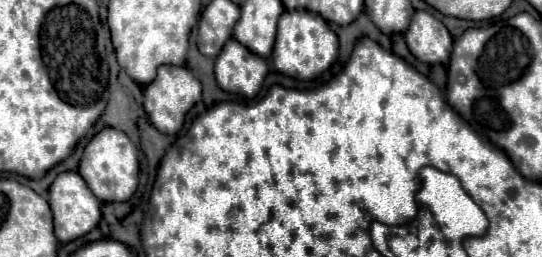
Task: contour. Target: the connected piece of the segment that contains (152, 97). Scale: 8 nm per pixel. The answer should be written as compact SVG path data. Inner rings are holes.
M160 66L156 80L144 88L144 110L160 132L176 134L184 124L186 112L200 100L200 94L202 86L186 66Z

